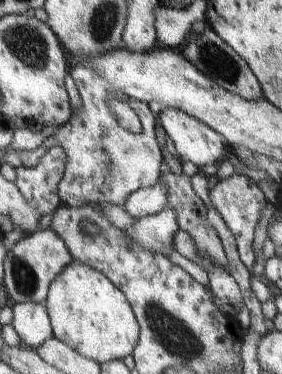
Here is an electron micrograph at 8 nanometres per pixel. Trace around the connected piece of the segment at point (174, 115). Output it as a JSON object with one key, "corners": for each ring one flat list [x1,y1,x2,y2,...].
{"corners":[[164,108,159,122,165,127,180,161,192,161,199,168,222,162,223,138,226,138,197,117,179,109]]}

